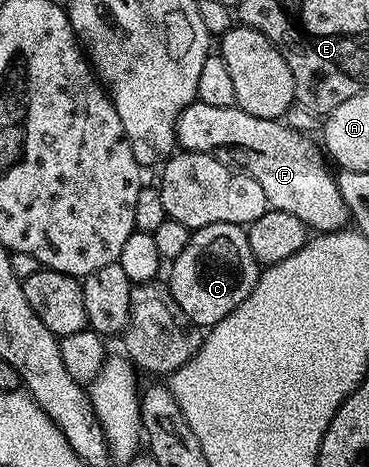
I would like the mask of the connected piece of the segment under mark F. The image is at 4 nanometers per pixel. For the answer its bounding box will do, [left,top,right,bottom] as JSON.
[176,101,349,232]

